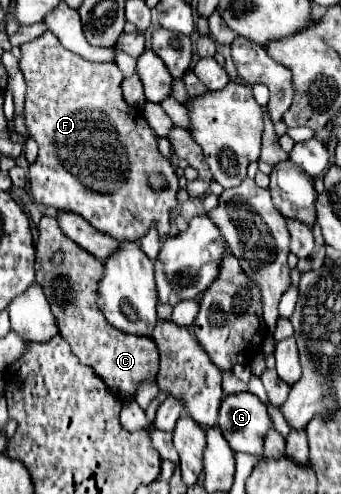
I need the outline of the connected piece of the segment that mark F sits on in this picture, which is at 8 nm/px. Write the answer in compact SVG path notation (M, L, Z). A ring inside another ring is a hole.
M45 32L41 34L39 38L27 42L21 46L21 58L19 58L19 66L23 70L23 76L25 76L25 82L27 82L27 96L25 96L25 122L27 122L27 128L29 128L29 134L31 138L39 144L39 154L35 158L35 162L29 166L29 190L35 198L35 202L39 204L47 204L47 206L53 206L57 210L71 210L79 216L83 216L95 230L99 232L105 232L113 238L117 238L119 242L121 240L139 240L151 224L159 224L159 234L165 236L169 232L169 212L177 206L177 190L179 190L179 178L171 166L171 162L167 158L161 156L161 152L157 150L157 142L155 142L155 136L149 128L149 124L145 124L145 118L141 114L141 110L137 108L131 108L125 100L123 100L123 94L121 94L121 80L123 80L123 74L121 70L117 68L117 64L101 64L101 62L87 62L85 58L81 58L79 54L73 54L69 52L65 46L61 46L61 42L51 34L51 32ZM151 176L163 176L167 180L167 186L155 190L151 184L149 184L149 178Z

